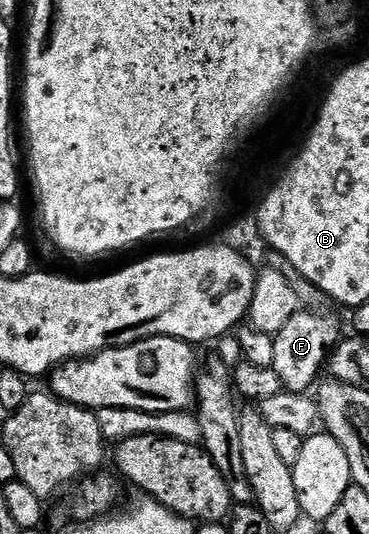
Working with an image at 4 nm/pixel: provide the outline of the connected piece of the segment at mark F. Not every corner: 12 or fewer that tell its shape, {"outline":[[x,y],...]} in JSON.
{"outline":[[297,310],[273,336],[286,392],[312,392],[342,338],[331,316]]}

